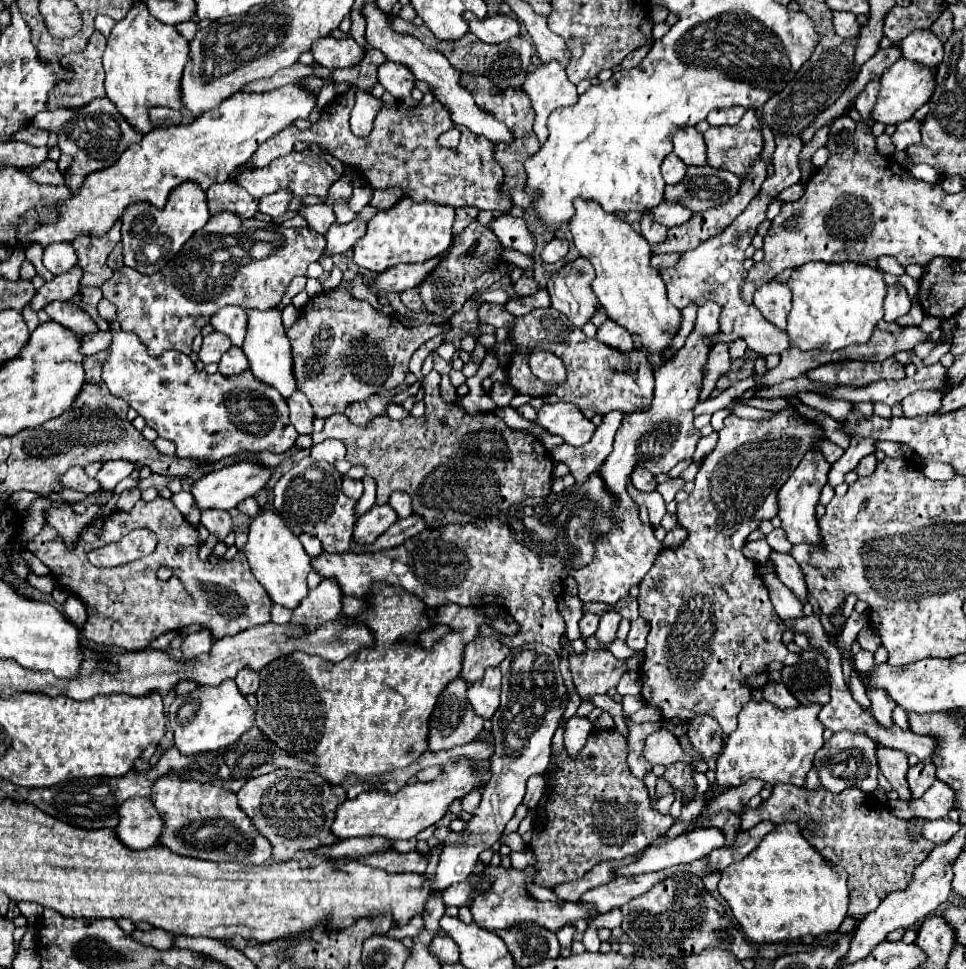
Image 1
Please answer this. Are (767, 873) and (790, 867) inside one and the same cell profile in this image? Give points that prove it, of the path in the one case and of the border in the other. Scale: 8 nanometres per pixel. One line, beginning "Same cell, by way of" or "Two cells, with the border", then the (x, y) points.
Same cell, by way of (777, 867)

